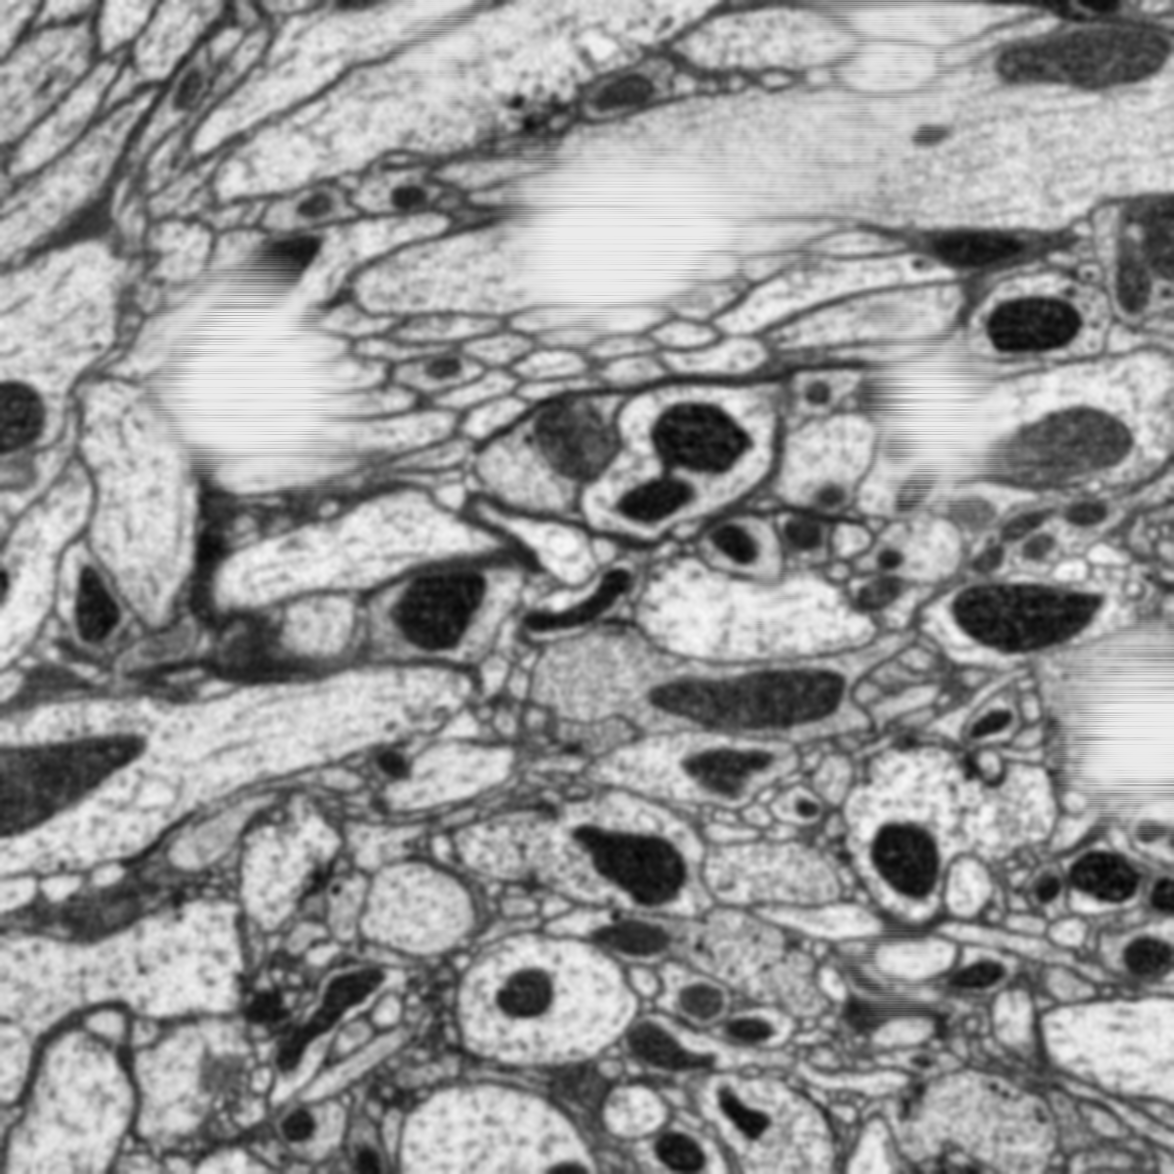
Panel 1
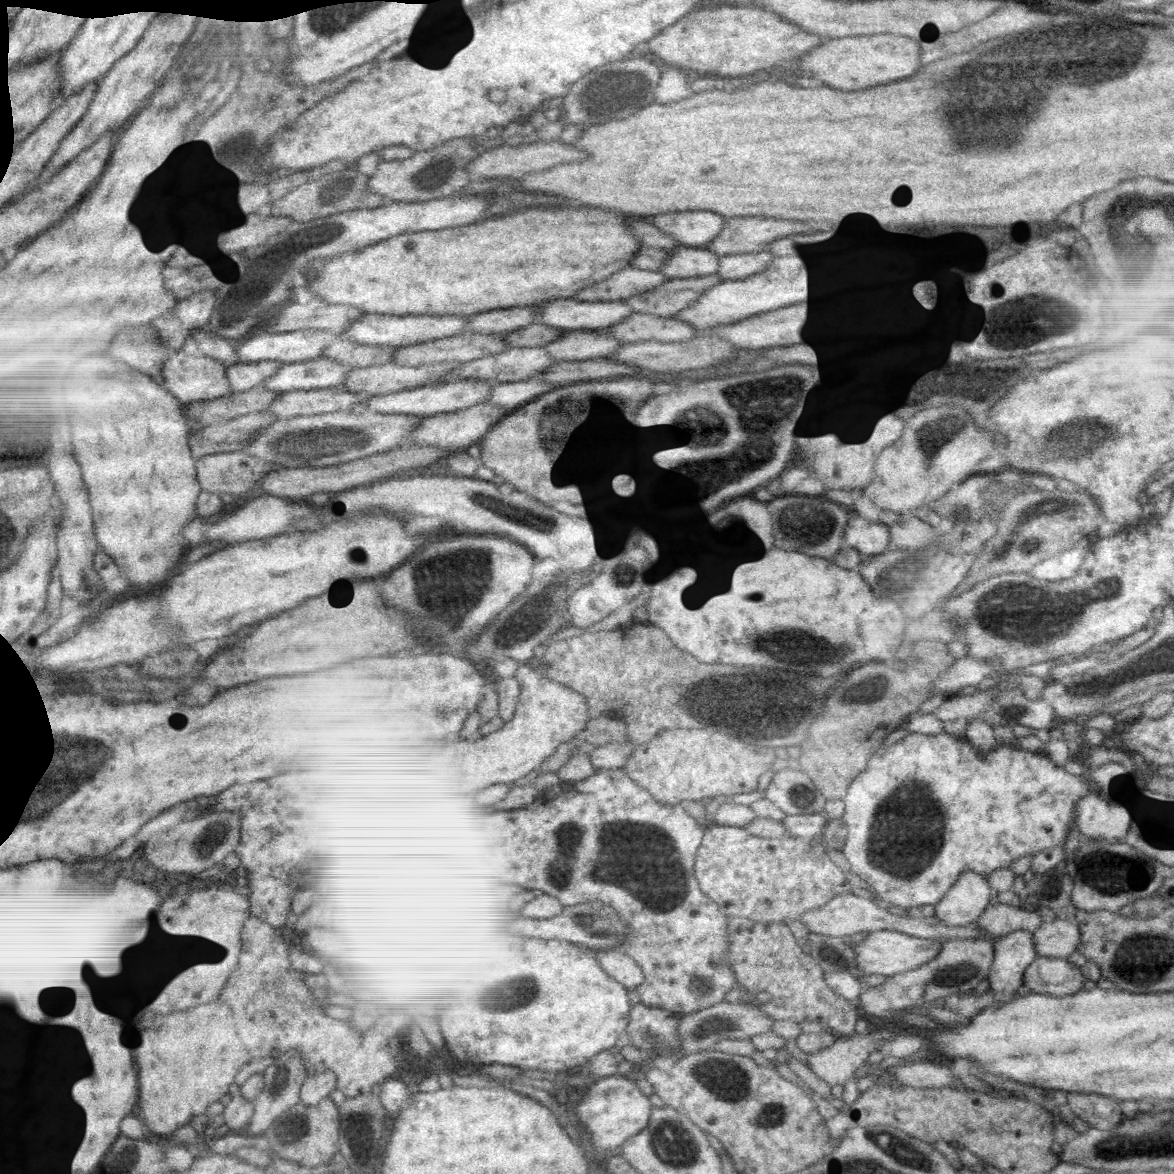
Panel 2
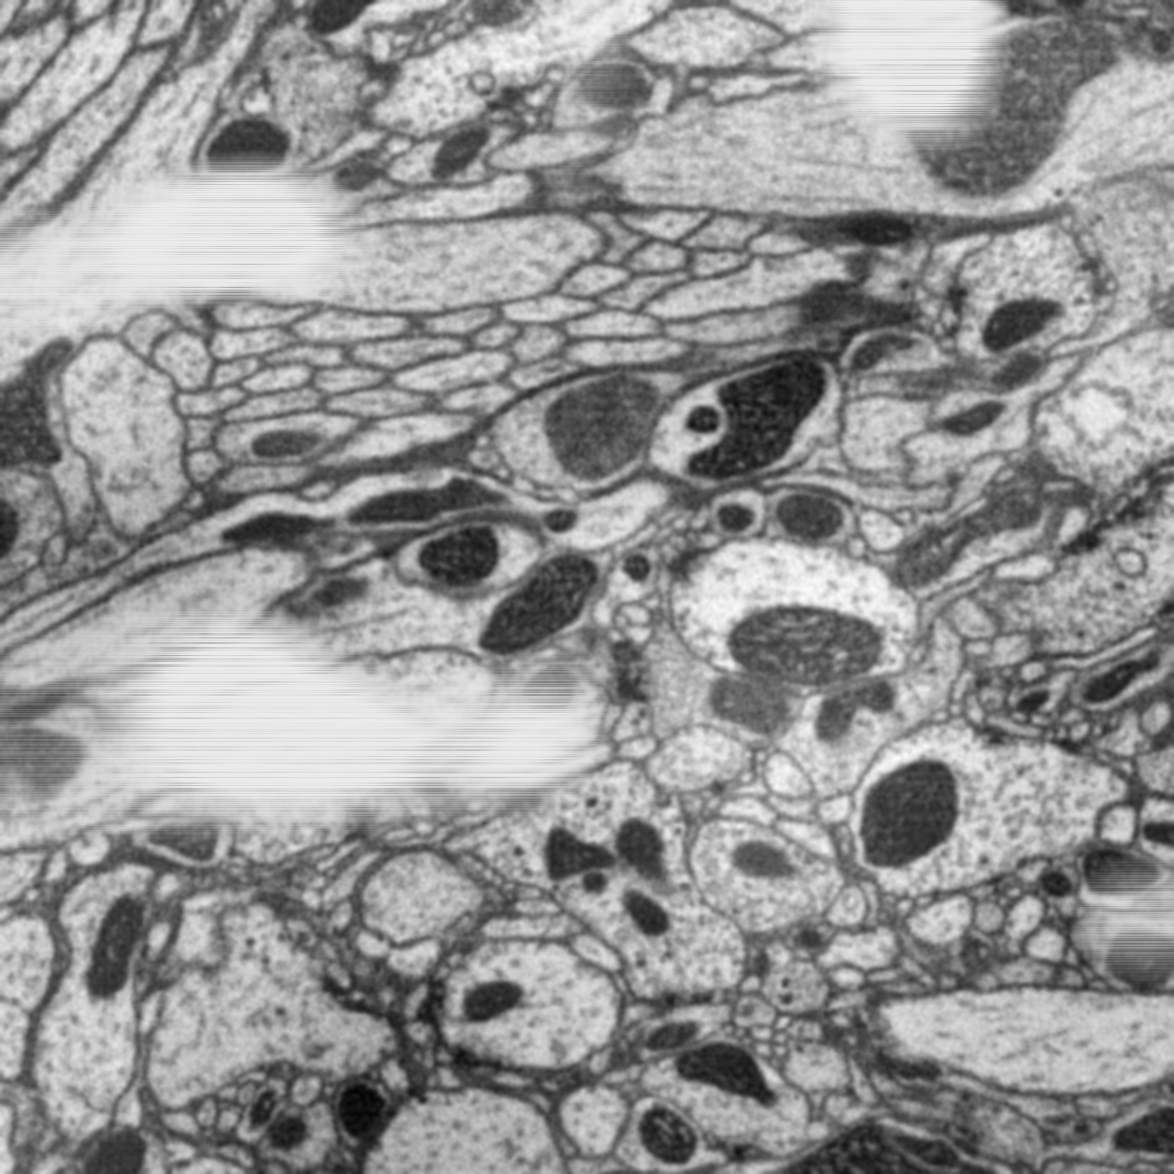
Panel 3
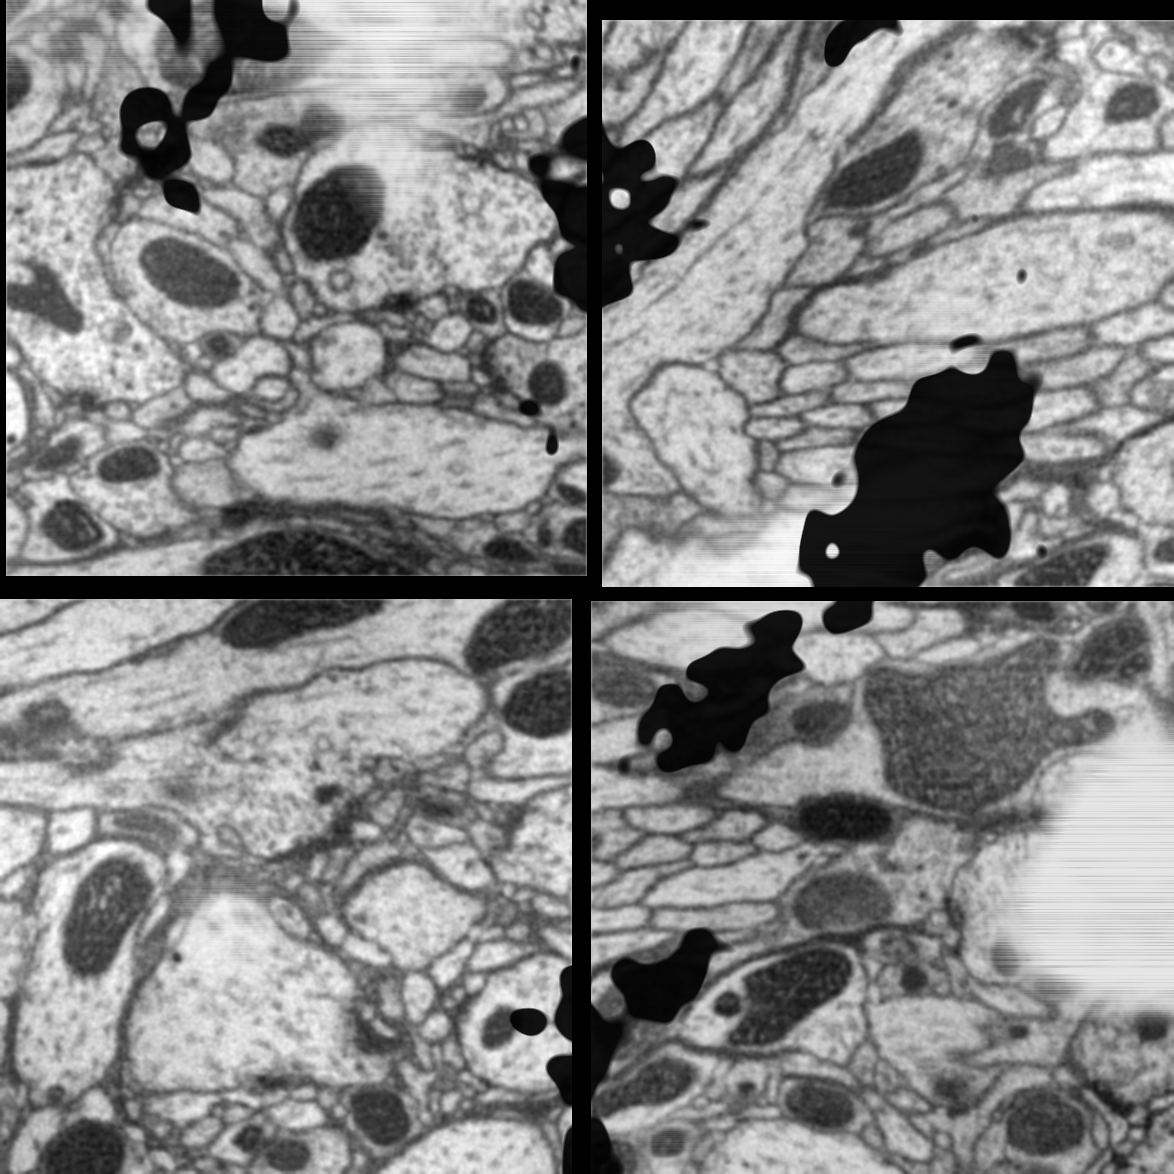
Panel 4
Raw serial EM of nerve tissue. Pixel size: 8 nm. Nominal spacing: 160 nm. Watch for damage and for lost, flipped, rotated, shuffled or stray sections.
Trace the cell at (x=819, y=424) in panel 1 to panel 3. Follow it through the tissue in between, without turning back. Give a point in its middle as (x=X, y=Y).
(x=873, y=427)

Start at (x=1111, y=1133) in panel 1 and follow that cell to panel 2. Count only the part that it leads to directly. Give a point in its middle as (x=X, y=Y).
(x=1100, y=1113)

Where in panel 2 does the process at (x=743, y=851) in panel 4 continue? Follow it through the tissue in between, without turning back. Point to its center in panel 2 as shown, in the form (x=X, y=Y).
(x=738, y=266)

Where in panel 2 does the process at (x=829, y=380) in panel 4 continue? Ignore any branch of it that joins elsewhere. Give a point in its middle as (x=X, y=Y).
(x=302, y=346)

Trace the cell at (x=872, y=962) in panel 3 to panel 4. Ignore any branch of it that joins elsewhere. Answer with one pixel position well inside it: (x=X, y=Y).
(x=260, y=357)

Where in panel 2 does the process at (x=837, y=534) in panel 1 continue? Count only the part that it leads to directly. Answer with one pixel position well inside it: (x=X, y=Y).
(x=868, y=538)

